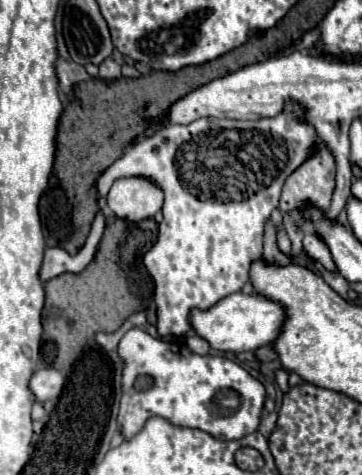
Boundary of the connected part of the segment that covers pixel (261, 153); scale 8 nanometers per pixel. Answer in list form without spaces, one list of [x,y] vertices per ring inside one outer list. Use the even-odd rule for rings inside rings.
[[[288,106],[286,112],[268,120],[268,128],[260,130],[260,134],[256,134],[256,122],[246,122],[246,120],[198,118],[186,126],[166,124],[152,138],[144,138],[138,144],[134,144],[130,150],[124,150],[124,154],[110,168],[106,168],[104,174],[98,178],[98,214],[92,222],[92,230],[86,238],[86,244],[78,250],[78,254],[73,256],[60,247],[46,248],[44,262],[40,268],[42,282],[54,276],[60,276],[64,272],[78,274],[92,262],[104,232],[102,210],[106,206],[106,196],[110,186],[118,178],[132,178],[132,176],[150,178],[150,182],[154,182],[154,186],[158,186],[164,192],[164,206],[162,206],[164,220],[160,224],[158,240],[144,254],[144,266],[148,268],[156,284],[156,290],[154,290],[154,300],[158,308],[156,328],[160,336],[186,334],[190,330],[190,322],[188,322],[190,308],[206,310],[218,300],[222,300],[224,296],[240,292],[240,288],[248,282],[250,262],[262,256],[264,220],[278,206],[280,190],[286,176],[294,172],[310,156],[312,146],[318,140],[312,126],[298,122],[300,116],[302,116],[302,110],[290,110]]]

